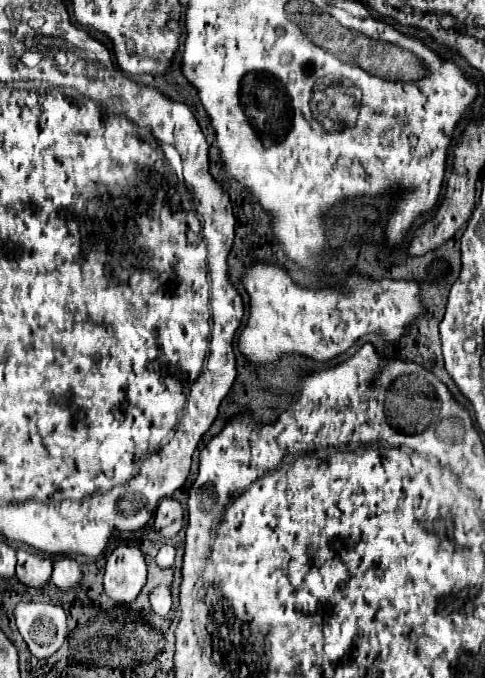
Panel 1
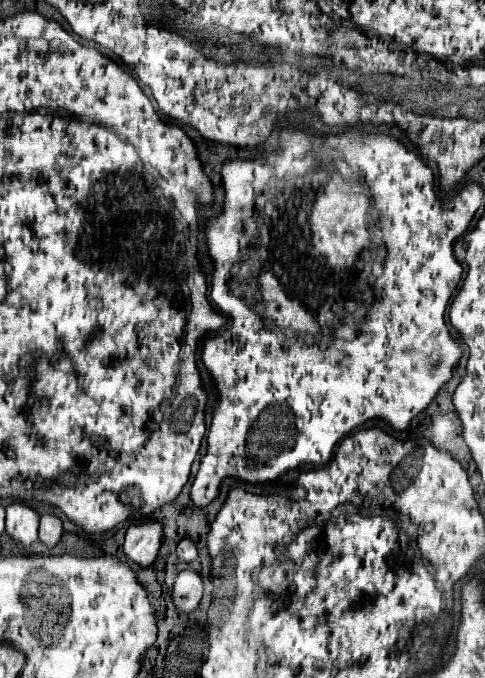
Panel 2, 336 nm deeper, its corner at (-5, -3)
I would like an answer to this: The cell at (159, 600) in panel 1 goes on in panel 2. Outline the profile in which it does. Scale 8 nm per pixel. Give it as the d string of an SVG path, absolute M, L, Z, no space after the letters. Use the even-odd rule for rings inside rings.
M186 569L176 575L172 589L172 603L180 613L190 613L198 607L202 599L202 577L200 573Z

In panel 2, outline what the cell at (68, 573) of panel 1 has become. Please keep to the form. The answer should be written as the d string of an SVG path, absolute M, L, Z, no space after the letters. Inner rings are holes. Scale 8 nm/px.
M54 515L40 517L40 541L48 549L58 547L62 541L62 535L64 535L64 529L62 529L62 521L58 517L54 517Z

